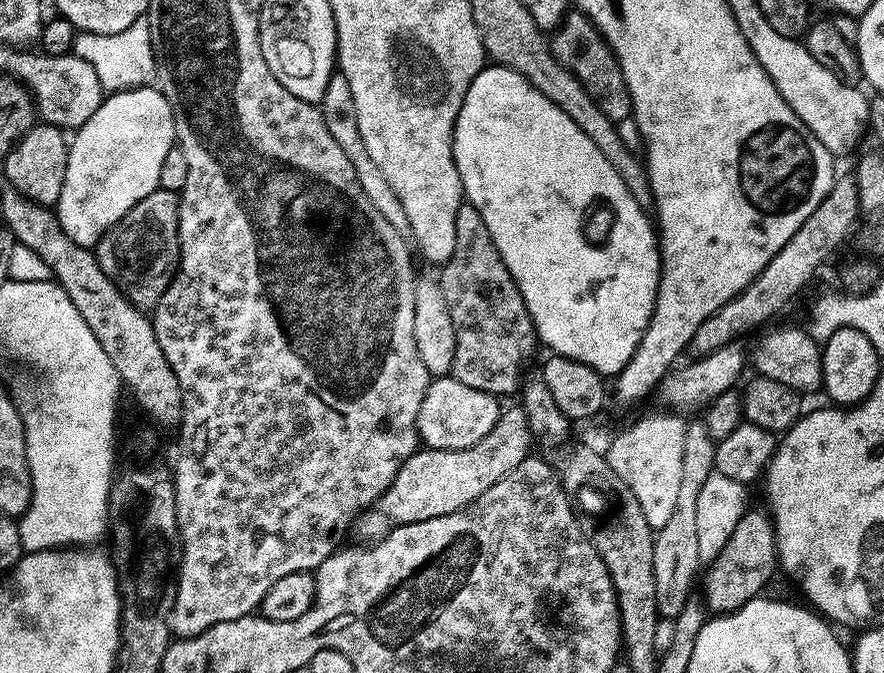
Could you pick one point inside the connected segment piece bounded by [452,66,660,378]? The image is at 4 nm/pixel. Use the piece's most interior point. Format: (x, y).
(585, 258)

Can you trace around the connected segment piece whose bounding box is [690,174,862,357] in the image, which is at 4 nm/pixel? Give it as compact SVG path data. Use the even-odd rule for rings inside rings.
M837 175L826 198L822 198L818 210L814 210L814 214L810 214L810 218L806 218L806 222L798 226L794 238L790 238L790 242L786 242L786 246L782 246L782 250L778 250L778 254L770 258L766 270L762 270L762 274L758 274L758 278L754 278L754 282L746 286L746 290L739 292L717 312L710 314L710 318L706 318L702 326L698 326L690 345L691 351L696 351L697 357L709 356L714 350L739 341L743 332L752 332L760 327L763 329L772 322L767 320L774 319L815 278L816 271L843 246L856 219L861 216L855 175Z

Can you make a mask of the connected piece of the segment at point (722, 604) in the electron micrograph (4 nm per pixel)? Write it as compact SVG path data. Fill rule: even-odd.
M745 511L743 518L734 526L734 534L722 546L715 560L707 565L708 573L703 573L704 593L702 599L707 611L712 614L736 612L742 605L757 599L760 592L778 572L776 554L776 527L767 511Z

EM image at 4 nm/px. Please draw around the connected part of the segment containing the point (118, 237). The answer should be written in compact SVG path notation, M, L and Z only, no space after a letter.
M159 187L138 206L131 208L105 236L94 245L94 251L104 273L117 284L129 302L141 310L155 308L170 286L180 263L178 238L177 193Z

